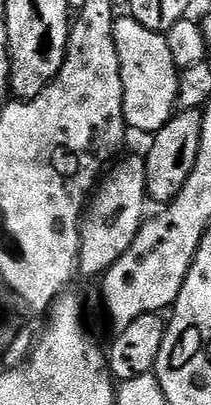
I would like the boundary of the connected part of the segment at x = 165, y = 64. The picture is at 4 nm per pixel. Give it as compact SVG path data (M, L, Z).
M130 17L116 18L113 41L117 45L117 61L123 86L123 121L135 131L160 131L171 120L179 100L179 72L173 53L169 53L166 34L145 29Z

